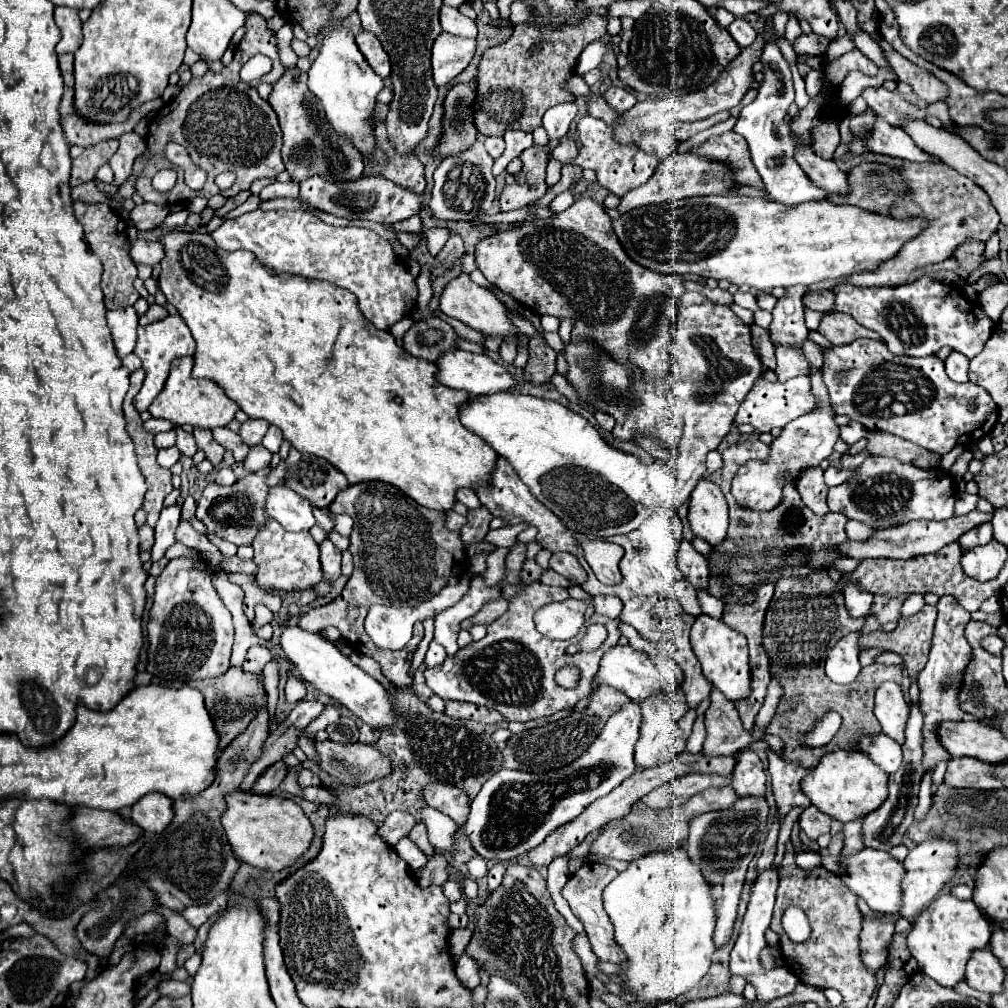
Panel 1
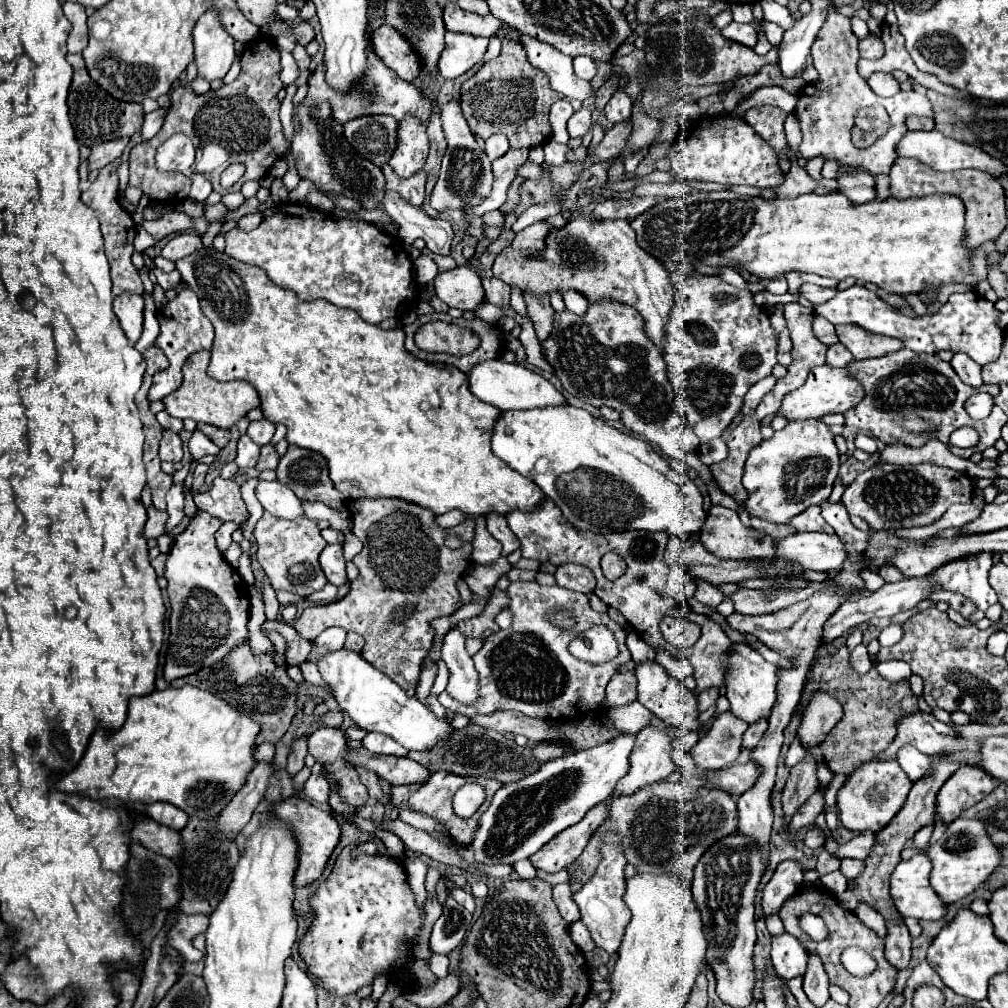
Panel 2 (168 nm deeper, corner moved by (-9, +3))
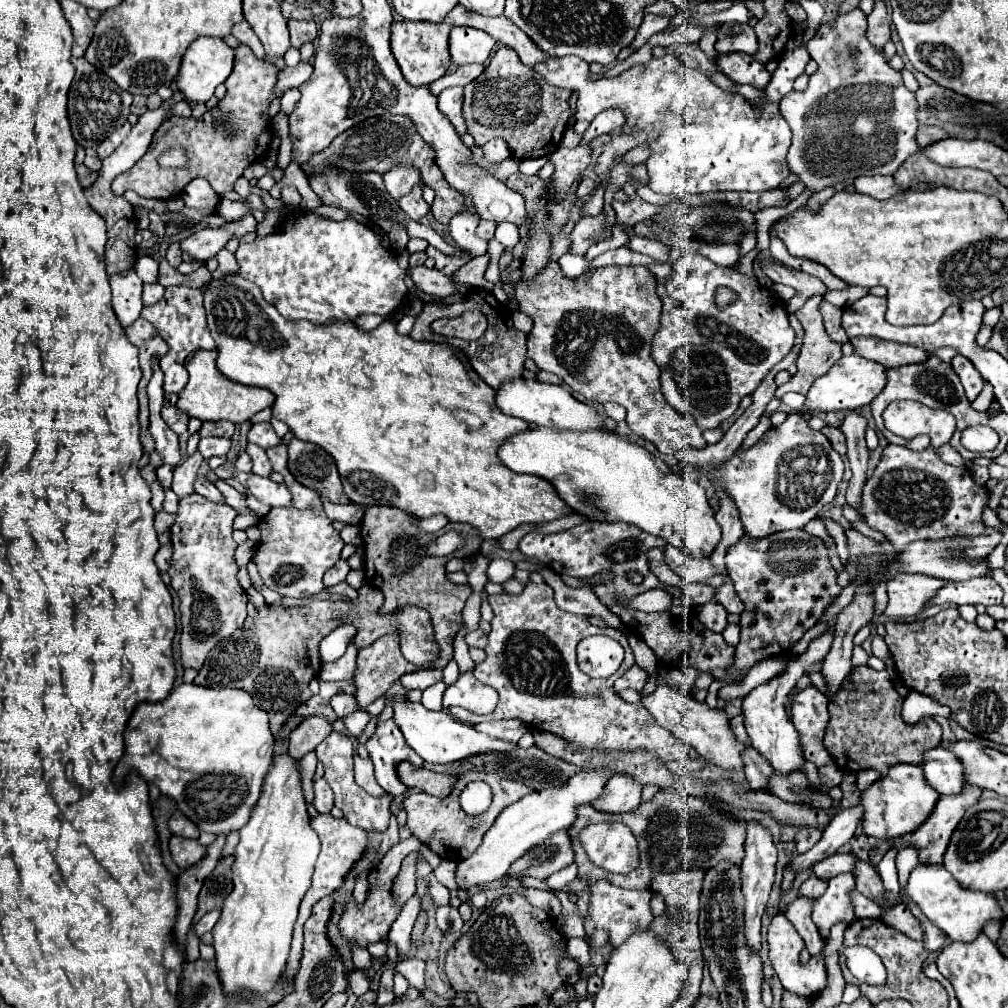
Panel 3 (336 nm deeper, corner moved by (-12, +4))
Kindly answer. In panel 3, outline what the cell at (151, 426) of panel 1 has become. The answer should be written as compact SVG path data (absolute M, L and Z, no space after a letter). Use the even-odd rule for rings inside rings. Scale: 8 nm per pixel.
M170 406L170 408L164 408L162 410L162 418L164 418L164 422L176 432L176 434L182 434L182 432L186 432L186 426L188 426L188 416L182 412L182 410L178 410L176 406Z

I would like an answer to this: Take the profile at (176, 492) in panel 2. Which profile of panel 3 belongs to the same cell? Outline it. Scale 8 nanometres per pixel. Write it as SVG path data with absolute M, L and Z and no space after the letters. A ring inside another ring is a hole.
M196 452L190 456L186 462L174 468L174 480L172 480L172 492L182 500L194 492L194 482L196 482L196 472L202 464L202 456Z

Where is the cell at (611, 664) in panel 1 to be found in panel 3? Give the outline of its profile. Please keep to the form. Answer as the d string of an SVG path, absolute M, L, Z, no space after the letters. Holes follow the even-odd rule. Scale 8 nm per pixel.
M658 684L652 694L642 694L642 704L654 714L656 722L670 730L676 738L690 744L700 756L710 760L712 764L718 764L722 768L740 768L742 758L740 752L746 748L746 744L738 744L734 740L734 734L728 726L728 718L718 708L708 708L704 702L698 702L696 698L688 698L680 694L676 686L662 686Z

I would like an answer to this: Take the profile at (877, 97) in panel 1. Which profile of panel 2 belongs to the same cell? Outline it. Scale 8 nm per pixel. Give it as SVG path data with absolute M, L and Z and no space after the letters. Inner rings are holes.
M911 117L907 119L907 129L909 131L931 131L935 129L935 123L931 117Z

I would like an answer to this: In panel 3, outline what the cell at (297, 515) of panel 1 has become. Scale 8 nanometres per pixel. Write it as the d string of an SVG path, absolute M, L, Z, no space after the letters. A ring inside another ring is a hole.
M252 474L246 482L248 494L258 498L266 506L280 506L280 508L290 508L292 506L292 494L284 484L276 484L270 478L256 476Z

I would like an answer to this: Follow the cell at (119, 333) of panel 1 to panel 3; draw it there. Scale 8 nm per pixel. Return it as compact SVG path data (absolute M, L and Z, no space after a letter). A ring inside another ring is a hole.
M136 272L126 274L114 274L110 278L112 286L112 308L122 324L122 328L134 324L134 320L140 318L140 312L144 308L142 304L142 280L136 276Z

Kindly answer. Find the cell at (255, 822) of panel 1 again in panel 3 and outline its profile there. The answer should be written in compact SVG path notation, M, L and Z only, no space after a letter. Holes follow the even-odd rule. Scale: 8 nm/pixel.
M316 814L314 818L310 818L310 826L314 828L314 832L320 836L322 840L322 850L320 850L320 856L318 856L318 862L316 862L316 870L314 870L314 876L312 876L312 886L310 890L304 894L302 898L302 904L300 904L300 914L298 914L298 920L296 920L296 926L294 926L294 938L292 938L292 950L290 950L290 958L288 958L288 966L284 970L284 978L290 982L294 980L294 976L298 974L298 968L300 968L300 958L302 958L302 926L304 922L310 918L312 914L312 906L328 896L330 892L334 892L344 876L348 874L348 870L352 868L352 864L362 856L366 844L368 844L368 838L366 838L366 832L362 828L354 828L346 822L346 818L334 818L332 814Z

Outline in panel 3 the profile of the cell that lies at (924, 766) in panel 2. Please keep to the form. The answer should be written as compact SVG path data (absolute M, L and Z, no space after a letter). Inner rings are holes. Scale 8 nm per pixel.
M932 748L922 756L922 770L926 782L940 794L958 794L962 790L964 778L962 778L962 764L958 758L944 750L944 748Z

